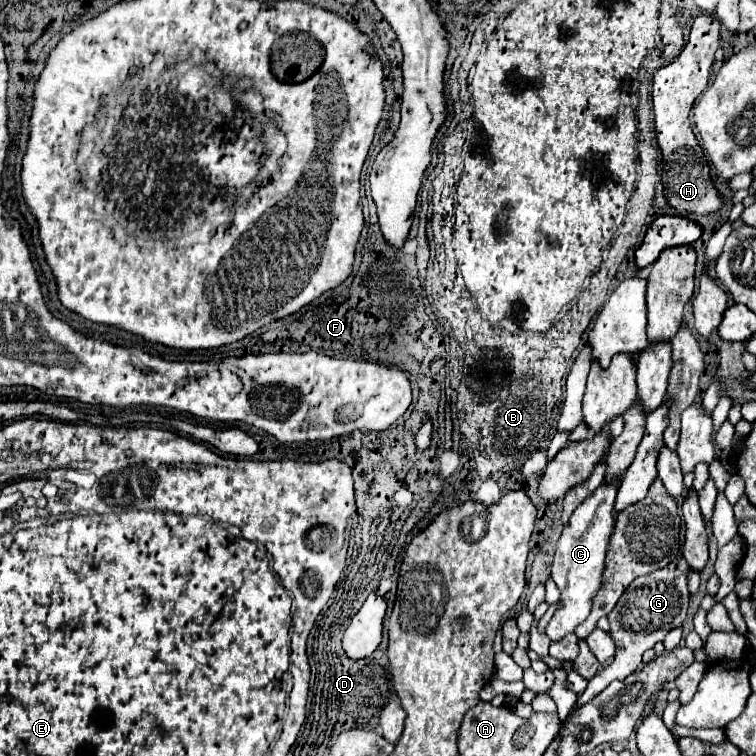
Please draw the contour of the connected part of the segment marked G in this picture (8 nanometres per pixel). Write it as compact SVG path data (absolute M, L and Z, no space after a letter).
M668 565L660 571L652 571L648 575L636 577L628 585L628 591L624 591L624 595L620 597L620 603L616 603L616 607L608 615L610 635L616 643L616 655L594 679L590 679L578 703L588 703L592 695L604 691L612 681L616 679L624 681L630 673L634 673L642 663L642 653L646 649L652 649L658 641L662 641L670 629L680 627L684 623L688 601L690 601L690 593L686 587L686 569Z

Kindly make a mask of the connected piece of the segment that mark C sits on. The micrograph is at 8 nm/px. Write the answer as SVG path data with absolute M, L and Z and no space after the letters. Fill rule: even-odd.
M602 483L584 503L576 507L568 525L562 529L558 539L554 563L552 563L552 579L562 593L562 607L554 613L550 623L546 625L546 635L556 641L564 635L572 633L576 625L580 625L592 607L592 597L600 591L600 575L604 571L604 555L608 549L608 537L614 527L614 499L616 499L618 483Z

